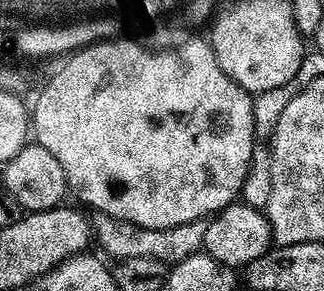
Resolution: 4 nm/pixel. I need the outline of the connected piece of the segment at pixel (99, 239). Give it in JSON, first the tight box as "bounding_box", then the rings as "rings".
{"bounding_box":[92,213,207,264],"rings":[[[95,213],[92,218],[92,234],[96,239],[96,246],[103,250],[101,253],[107,259],[114,258],[115,263],[151,258],[173,264],[199,253],[205,247],[207,225],[207,219],[197,218],[188,224],[176,224],[172,228],[144,228],[107,214]]]}

